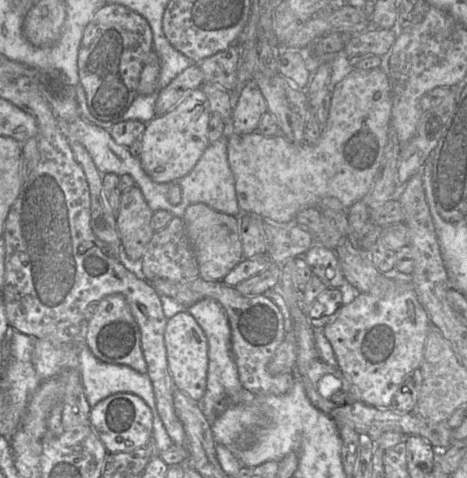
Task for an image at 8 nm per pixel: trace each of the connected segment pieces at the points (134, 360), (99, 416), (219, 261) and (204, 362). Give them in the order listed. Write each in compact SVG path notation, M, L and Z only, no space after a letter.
M121 293L106 295L98 302L95 313L87 321L85 342L101 361L127 365L140 373L147 373L147 363L141 349L141 333Z
M119 392L100 400L90 410L89 423L108 453L145 447L152 436L152 412L144 400L133 393Z
M195 203L188 206L182 219L196 255L199 276L206 281L222 281L243 259L239 219L218 212L204 203Z
M178 312L166 322L164 344L175 388L185 393L189 399L199 402L205 393L208 370L208 343L203 330L191 314Z

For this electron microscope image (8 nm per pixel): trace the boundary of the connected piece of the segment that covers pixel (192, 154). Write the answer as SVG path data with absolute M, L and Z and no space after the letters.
M197 88L190 91L174 109L148 122L141 136L140 162L145 173L156 183L173 182L187 175L210 145L210 117L208 99L202 88Z

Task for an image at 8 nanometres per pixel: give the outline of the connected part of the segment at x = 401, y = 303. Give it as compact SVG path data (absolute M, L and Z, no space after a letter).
M399 278L399 288L393 295L378 297L356 292L343 304L336 320L322 331L333 348L339 369L357 388L358 399L376 408L389 408L404 379L420 368L431 328L410 279Z

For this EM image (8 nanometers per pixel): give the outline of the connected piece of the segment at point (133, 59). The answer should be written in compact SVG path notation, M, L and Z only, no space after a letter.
M106 4L95 13L84 30L78 53L80 84L93 117L108 122L127 111L138 95L140 74L152 50L152 29L140 14L120 4Z

